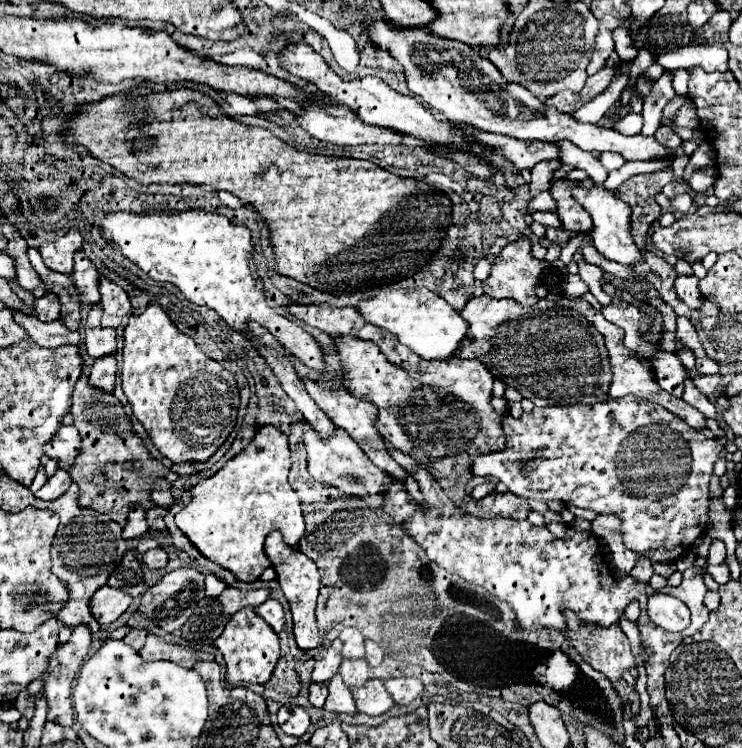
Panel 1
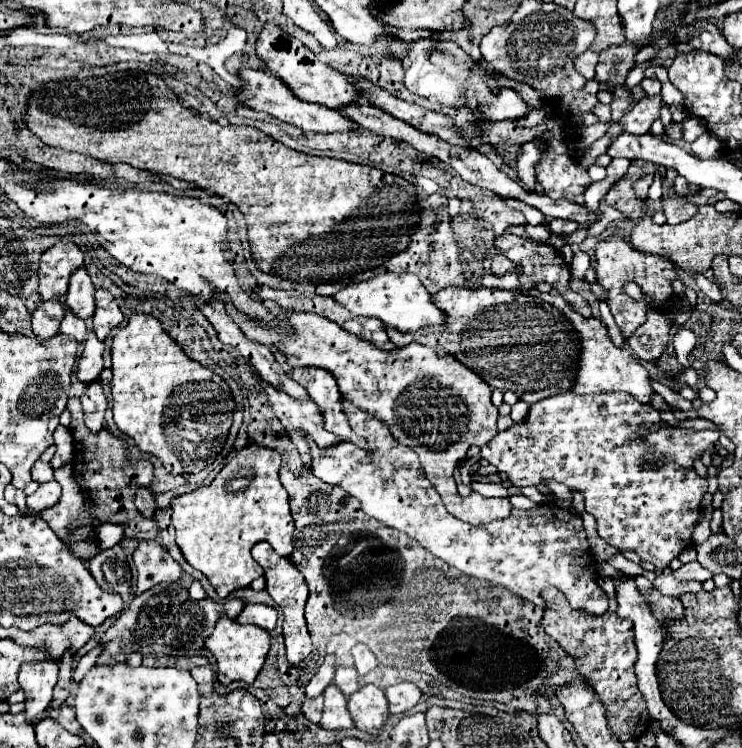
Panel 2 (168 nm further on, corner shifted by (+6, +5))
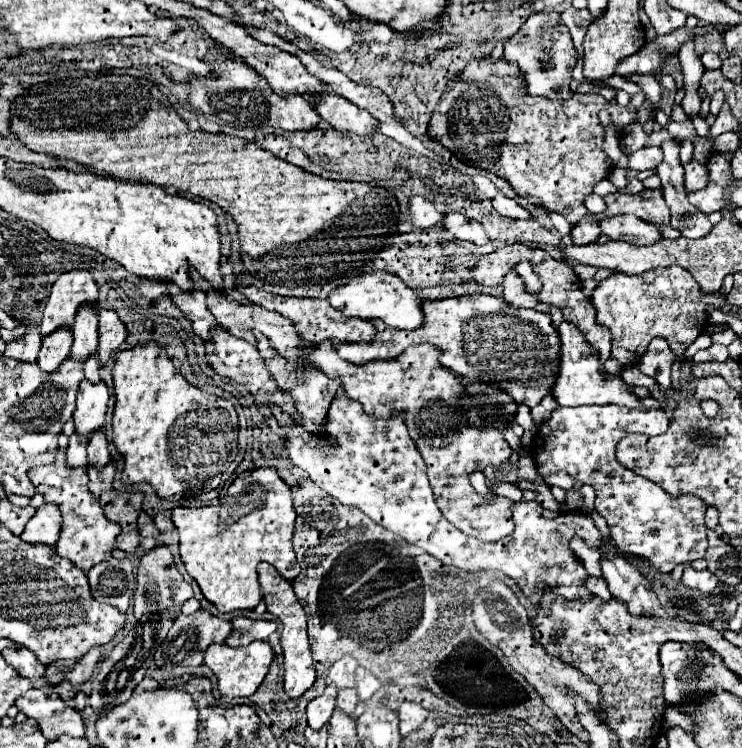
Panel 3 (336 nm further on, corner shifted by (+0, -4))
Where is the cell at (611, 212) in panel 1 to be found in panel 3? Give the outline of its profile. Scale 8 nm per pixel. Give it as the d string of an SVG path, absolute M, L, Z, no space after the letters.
M678 265L646 271L644 275L624 275L616 271L600 281L590 301L596 309L596 323L612 335L612 357L622 367L638 365L642 353L646 353L650 341L656 337L666 339L676 359L682 359L690 343L708 327L708 311L726 305L724 295L702 293L694 277Z

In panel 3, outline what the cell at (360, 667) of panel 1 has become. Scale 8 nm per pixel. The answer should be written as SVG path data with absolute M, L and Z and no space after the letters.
M342 689L342 691L338 691L338 703L336 703L336 707L340 711L344 711L346 715L352 715L356 705L358 705L356 689Z

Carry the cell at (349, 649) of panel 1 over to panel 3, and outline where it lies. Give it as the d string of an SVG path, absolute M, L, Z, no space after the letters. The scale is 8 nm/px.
M344 655L342 659L338 659L332 667L330 667L330 675L328 681L334 683L338 689L350 689L356 685L354 681L354 671L358 667L358 661L350 655Z

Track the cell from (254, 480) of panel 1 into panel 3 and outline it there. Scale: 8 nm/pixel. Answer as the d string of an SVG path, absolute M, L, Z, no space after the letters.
M276 469L246 471L230 485L216 507L172 511L172 521L180 533L180 557L186 571L198 583L202 595L220 611L254 609L262 595L256 567L260 561L276 567L286 581L300 575L300 565L292 549L294 507L290 487L278 477Z

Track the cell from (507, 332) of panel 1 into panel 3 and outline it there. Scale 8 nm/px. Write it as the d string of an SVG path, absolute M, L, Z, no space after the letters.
M464 295L464 297L452 297L452 299L440 299L440 301L422 301L424 307L424 325L414 331L400 331L384 325L384 321L370 321L376 327L376 337L370 341L378 347L378 353L372 351L372 355L364 355L364 341L362 343L344 343L344 341L332 341L338 355L344 361L352 361L354 365L364 365L372 359L392 359L398 353L402 353L412 343L430 343L436 349L440 349L440 365L452 369L456 375L468 377L468 379L482 379L508 395L514 397L516 403L528 405L530 409L542 401L544 395L552 391L554 377L558 373L558 353L560 353L560 337L558 331L546 313L538 313L534 309L514 309L508 305L502 297L492 295Z

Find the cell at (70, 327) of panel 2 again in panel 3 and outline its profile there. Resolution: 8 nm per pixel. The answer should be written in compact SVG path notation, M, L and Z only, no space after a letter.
M94 355L88 357L88 361L84 363L84 375L90 383L100 383L102 381L100 375L98 375L98 359Z

